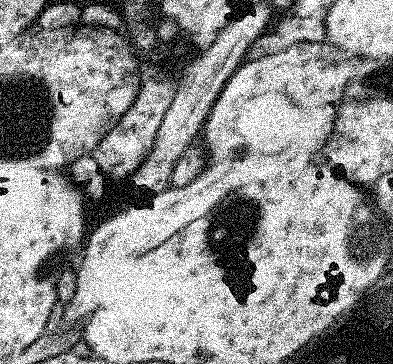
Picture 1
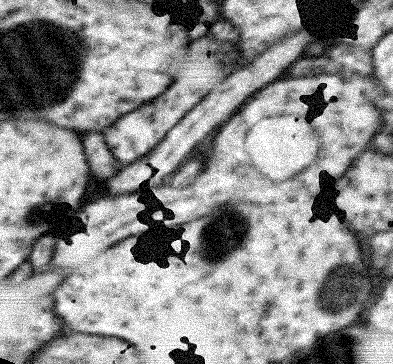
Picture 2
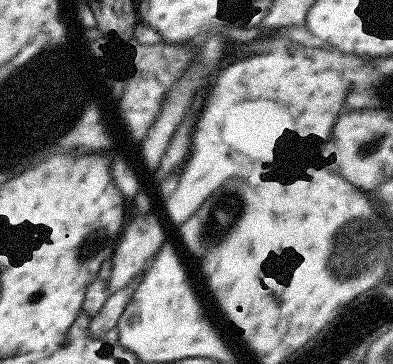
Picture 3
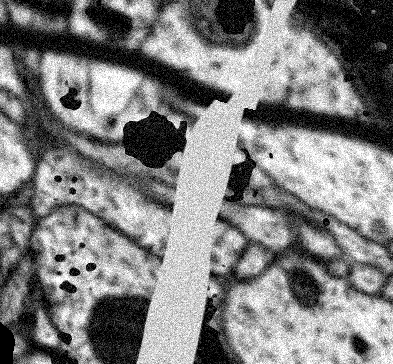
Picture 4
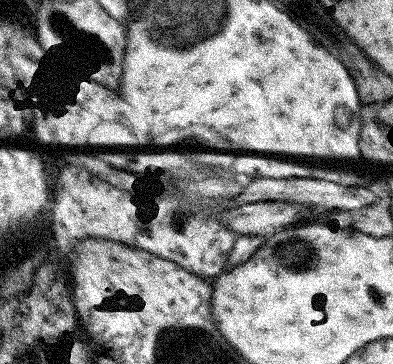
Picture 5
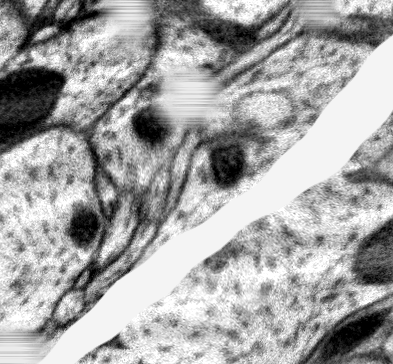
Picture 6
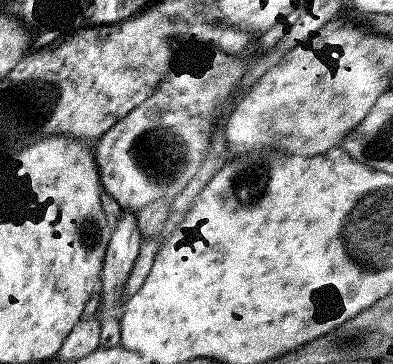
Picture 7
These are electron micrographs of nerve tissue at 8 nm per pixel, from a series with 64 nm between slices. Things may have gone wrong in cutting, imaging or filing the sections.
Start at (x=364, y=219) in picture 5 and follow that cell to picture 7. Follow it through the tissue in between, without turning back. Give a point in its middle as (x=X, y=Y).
(x=85, y=338)

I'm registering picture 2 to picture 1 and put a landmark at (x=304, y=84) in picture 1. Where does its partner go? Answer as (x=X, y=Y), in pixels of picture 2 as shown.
(x=328, y=117)

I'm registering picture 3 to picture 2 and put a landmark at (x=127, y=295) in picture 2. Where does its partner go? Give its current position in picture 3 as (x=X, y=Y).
(x=183, y=308)

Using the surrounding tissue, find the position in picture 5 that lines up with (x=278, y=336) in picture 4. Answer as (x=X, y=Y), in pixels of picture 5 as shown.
(x=276, y=311)

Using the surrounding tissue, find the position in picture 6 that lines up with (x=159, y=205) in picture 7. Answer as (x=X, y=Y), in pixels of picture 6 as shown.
(x=156, y=193)

